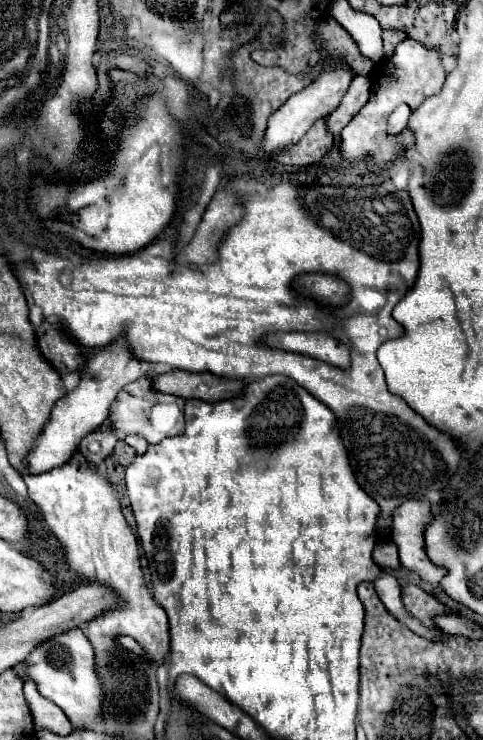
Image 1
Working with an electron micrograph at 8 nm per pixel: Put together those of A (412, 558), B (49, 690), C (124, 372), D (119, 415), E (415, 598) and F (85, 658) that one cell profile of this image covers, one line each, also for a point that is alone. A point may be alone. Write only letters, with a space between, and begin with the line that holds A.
A
B F
C
D
E

